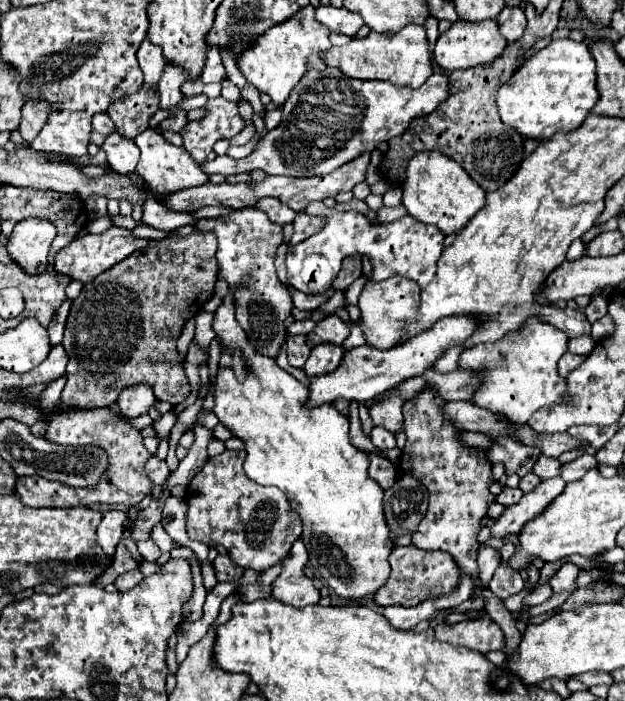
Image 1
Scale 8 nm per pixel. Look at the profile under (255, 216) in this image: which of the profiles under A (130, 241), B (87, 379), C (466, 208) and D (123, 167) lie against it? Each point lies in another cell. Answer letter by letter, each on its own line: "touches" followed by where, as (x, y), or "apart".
A: apart
B: touches (216, 247)
C: apart
D: apart

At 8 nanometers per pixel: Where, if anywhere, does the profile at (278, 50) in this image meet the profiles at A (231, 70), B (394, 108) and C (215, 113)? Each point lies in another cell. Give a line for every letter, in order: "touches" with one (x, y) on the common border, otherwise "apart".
A: touches (240, 70)
B: touches (300, 79)
C: apart

